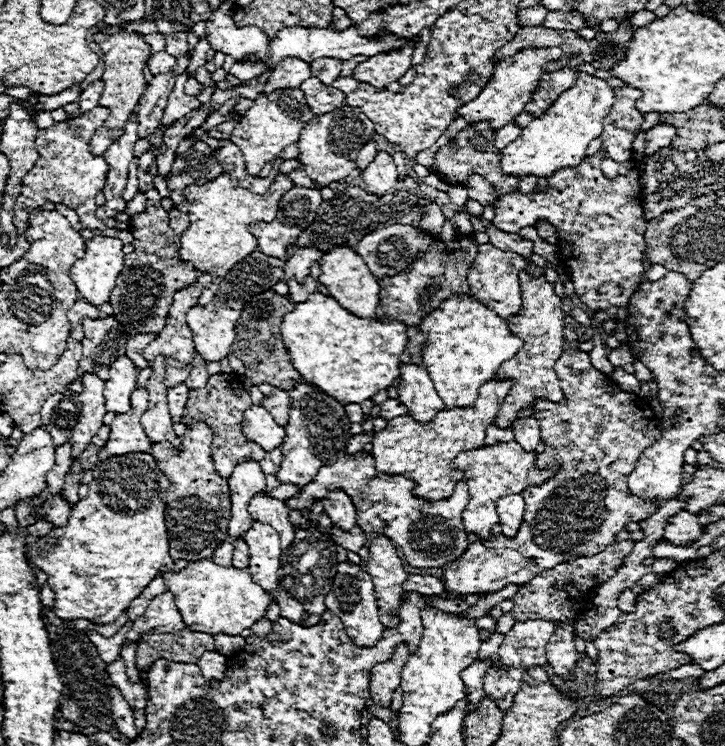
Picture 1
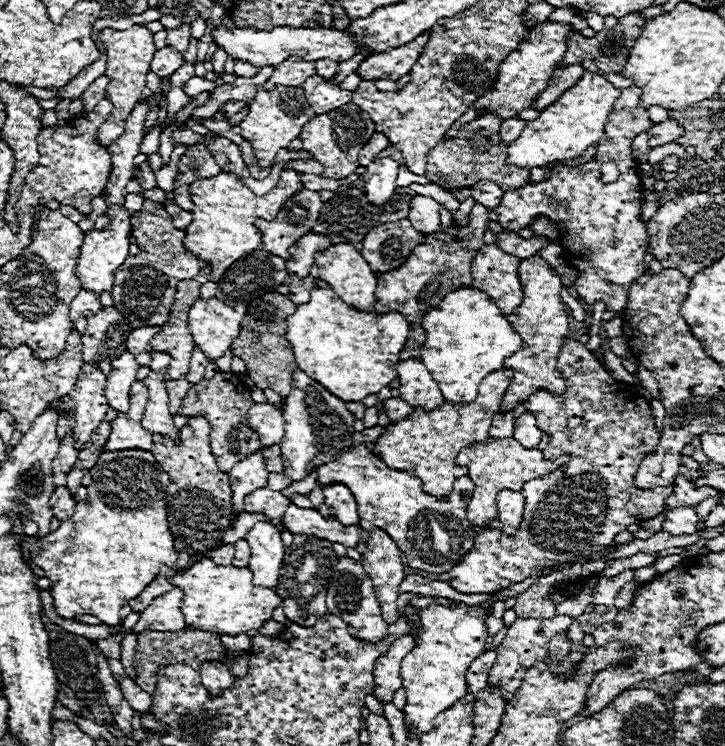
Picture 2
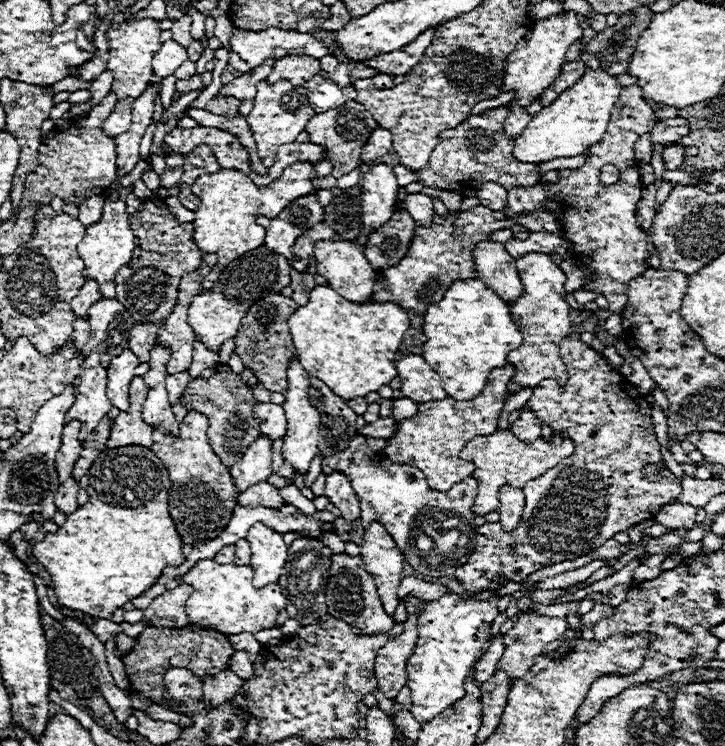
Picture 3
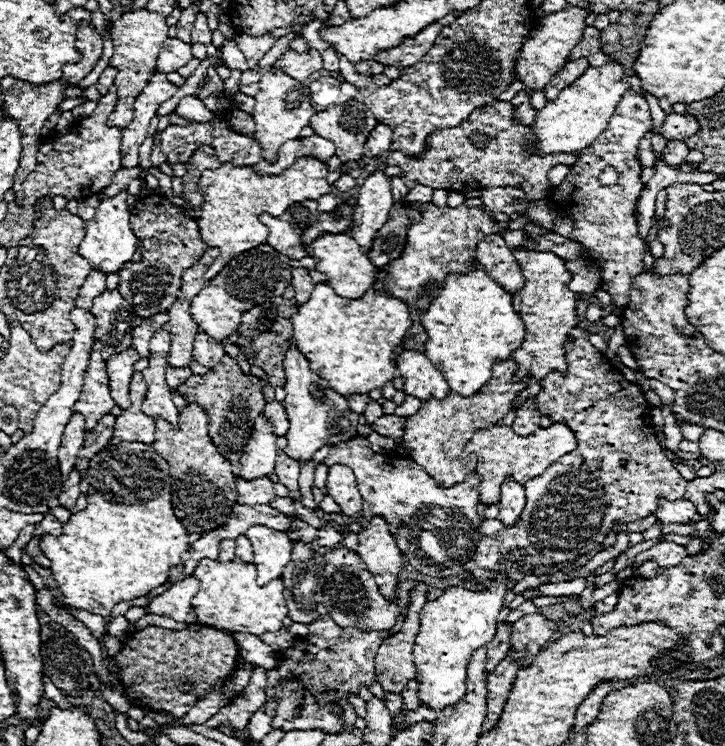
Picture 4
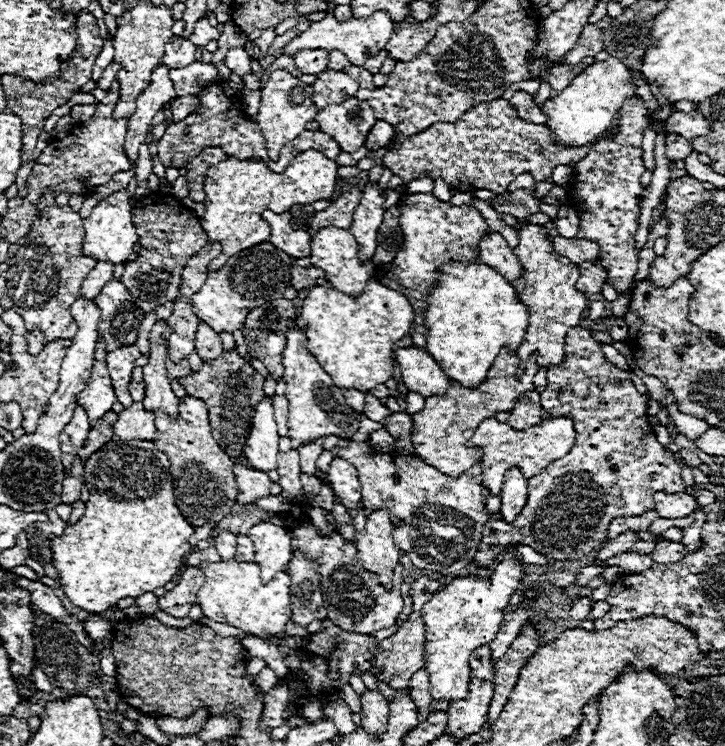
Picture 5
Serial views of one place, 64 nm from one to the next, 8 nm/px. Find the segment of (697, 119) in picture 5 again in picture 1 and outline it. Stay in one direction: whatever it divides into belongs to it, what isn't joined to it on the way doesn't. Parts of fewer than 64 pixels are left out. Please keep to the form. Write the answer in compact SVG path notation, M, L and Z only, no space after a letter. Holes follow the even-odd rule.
M656 124L654 128L650 128L646 132L646 144L644 144L644 154L646 156L654 156L656 152L660 152L662 148L670 146L672 140L676 136L676 128L668 126L668 124Z

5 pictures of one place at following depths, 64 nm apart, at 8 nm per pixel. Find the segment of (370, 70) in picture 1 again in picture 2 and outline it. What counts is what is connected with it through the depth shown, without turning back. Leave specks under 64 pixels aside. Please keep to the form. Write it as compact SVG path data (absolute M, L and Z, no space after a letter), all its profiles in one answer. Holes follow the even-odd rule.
M424 32L422 36L418 36L418 40L412 40L410 44L398 46L398 48L390 48L390 52L380 52L380 54L372 54L368 56L356 70L356 74L362 80L398 80L404 74L408 74L412 70L412 66L416 64L422 48L428 42L428 32Z

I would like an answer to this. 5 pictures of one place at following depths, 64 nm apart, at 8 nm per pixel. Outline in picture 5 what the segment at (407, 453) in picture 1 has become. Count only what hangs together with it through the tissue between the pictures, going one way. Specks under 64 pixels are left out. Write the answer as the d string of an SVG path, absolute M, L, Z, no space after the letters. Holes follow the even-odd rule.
M502 352L498 360L494 360L494 368L490 368L490 376L486 382L482 382L474 390L460 388L458 384L450 384L446 396L430 396L424 402L424 408L416 414L412 414L412 430L410 438L414 444L414 454L436 468L438 472L458 478L462 476L468 468L480 462L482 452L478 448L468 448L466 442L478 428L478 424L486 418L494 418L498 412L510 412L514 408L514 402L522 398L522 392L528 392L534 388L532 378L538 370L520 370L520 360L516 354ZM522 374L522 376L518 376ZM418 432L424 434L426 438L418 438Z

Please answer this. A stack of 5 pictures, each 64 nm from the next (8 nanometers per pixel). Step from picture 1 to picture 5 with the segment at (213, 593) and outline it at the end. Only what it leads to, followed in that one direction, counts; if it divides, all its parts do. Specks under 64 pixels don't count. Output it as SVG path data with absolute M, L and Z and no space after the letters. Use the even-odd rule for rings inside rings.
M202 562L204 586L196 596L196 604L202 608L202 616L212 622L230 624L254 636L266 636L282 632L290 620L290 578L286 572L278 572L268 584L260 582L260 568L254 562Z

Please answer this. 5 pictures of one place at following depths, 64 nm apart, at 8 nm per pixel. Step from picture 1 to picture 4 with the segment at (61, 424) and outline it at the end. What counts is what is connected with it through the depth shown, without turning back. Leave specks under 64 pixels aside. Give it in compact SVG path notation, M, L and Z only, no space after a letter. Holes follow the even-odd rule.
M86 366L84 384L78 402L74 404L74 412L86 418L86 432L94 430L98 420L114 408L114 400L108 388L108 372L106 366Z

